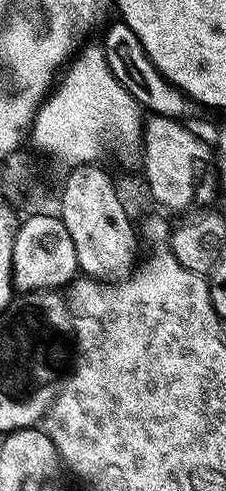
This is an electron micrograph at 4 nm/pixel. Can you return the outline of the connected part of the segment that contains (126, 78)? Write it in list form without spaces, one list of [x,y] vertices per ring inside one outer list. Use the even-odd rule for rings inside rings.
[[[121,20],[112,22],[105,27],[106,35],[100,39],[101,48],[106,53],[108,60],[108,68],[112,68],[112,76],[116,76],[116,80],[120,80],[120,84],[137,100],[143,111],[149,112],[151,115],[159,114],[179,120],[185,119],[185,114],[189,112],[190,106],[192,107],[191,99],[187,98],[180,87],[173,86],[158,71],[156,64],[152,64],[148,52],[144,52],[144,48],[140,44],[136,32],[132,32],[132,28],[128,28],[126,22]]]

